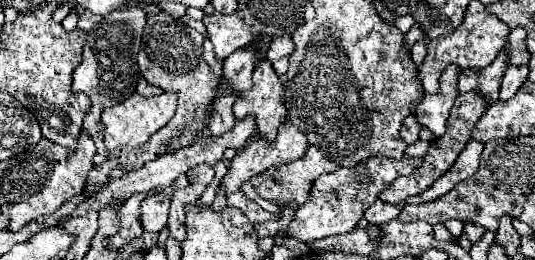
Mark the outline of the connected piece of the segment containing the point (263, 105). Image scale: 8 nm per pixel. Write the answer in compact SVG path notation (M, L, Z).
M261 59L261 63L257 63L257 71L253 71L253 87L245 91L245 95L239 95L233 113L237 119L255 115L257 133L273 141L279 125L285 121L287 115L281 95L283 95L281 79L277 77L271 61Z

